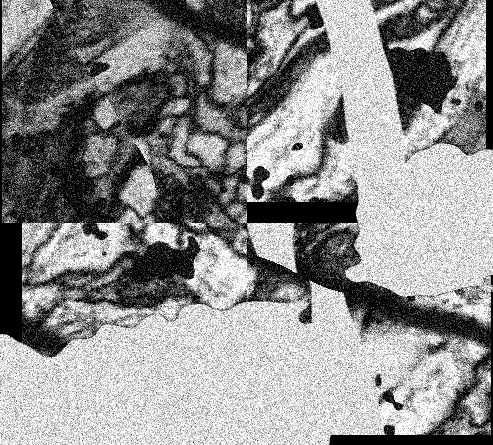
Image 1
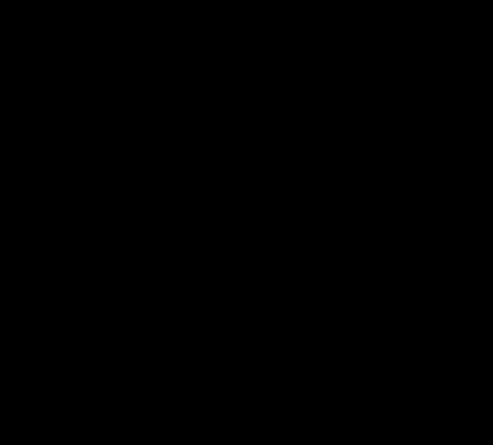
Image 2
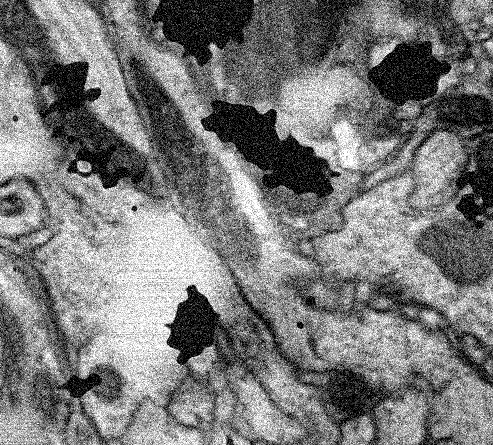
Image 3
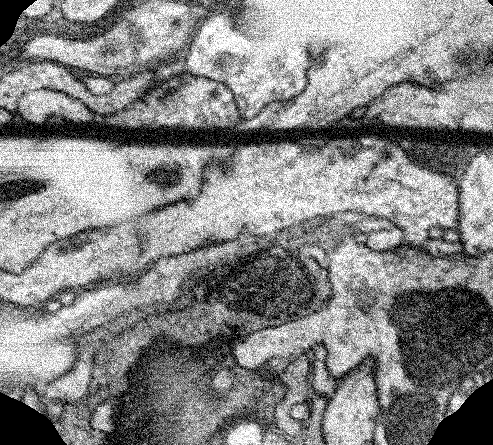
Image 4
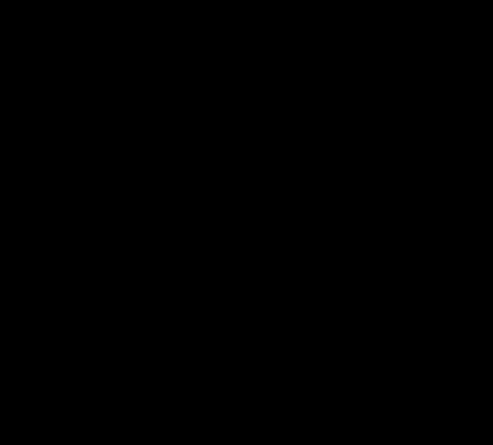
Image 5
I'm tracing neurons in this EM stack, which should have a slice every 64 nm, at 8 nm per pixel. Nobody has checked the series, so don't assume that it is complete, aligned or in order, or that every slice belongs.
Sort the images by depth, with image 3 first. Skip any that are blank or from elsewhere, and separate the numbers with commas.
3, 1, 4

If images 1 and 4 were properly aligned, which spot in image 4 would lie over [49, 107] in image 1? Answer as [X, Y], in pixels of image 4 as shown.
[210, 315]

